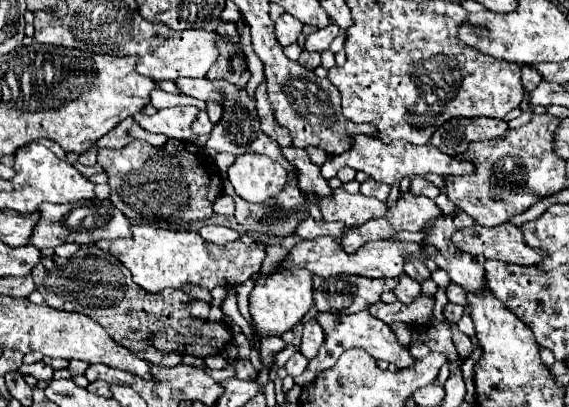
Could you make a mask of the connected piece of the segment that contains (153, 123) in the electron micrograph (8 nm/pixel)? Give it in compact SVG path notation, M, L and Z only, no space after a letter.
M176 106L176 108L164 108L158 110L152 116L146 116L144 112L134 114L134 122L154 134L164 134L168 138L178 138L184 142L192 142L196 136L190 130L190 124L194 122L198 114L196 106Z

